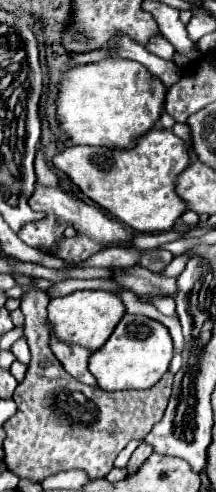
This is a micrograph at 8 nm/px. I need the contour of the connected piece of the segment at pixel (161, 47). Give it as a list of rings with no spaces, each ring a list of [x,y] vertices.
[[[154,35],[154,37],[150,37],[148,43],[146,43],[146,49],[148,49],[150,53],[162,57],[162,59],[168,59],[168,61],[170,61],[172,55],[174,55],[174,47],[172,47],[162,35]]]

